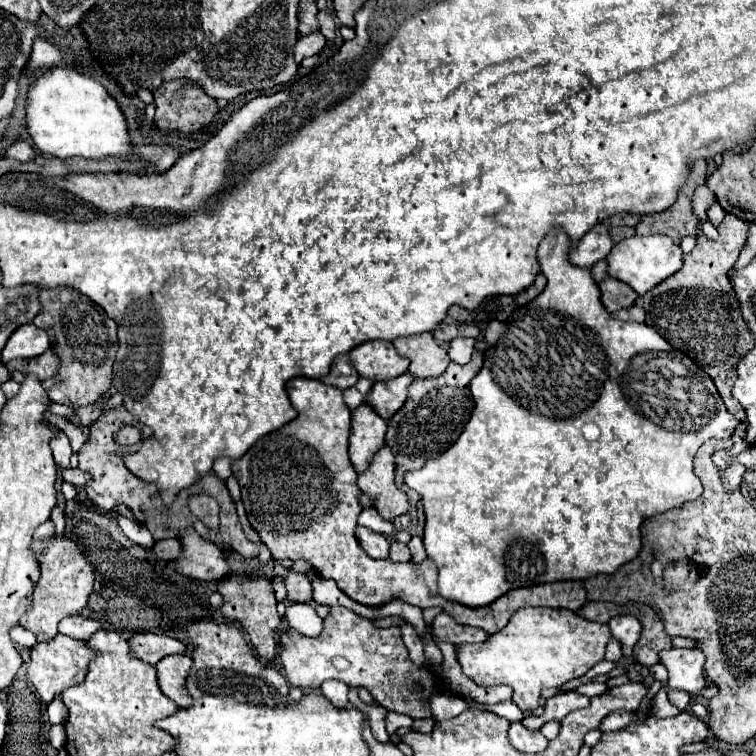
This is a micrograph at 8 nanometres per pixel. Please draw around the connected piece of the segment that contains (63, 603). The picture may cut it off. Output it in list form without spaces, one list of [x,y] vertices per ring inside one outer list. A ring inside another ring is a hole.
[[[53,538],[51,542],[33,540],[33,548],[41,566],[41,578],[33,592],[33,608],[21,618],[21,626],[31,630],[39,642],[49,642],[57,636],[57,624],[65,616],[77,616],[87,606],[95,576],[77,544],[69,538]]]

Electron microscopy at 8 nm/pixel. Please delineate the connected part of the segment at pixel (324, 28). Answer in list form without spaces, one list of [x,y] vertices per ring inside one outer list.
[[[321,10],[317,18],[319,18],[319,24],[321,24],[321,34],[327,40],[333,40],[335,38],[335,22],[333,22],[333,16],[327,10]]]

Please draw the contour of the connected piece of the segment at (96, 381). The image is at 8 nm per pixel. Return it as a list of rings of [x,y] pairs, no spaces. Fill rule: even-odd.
[[[69,286],[41,290],[41,304],[43,310],[35,316],[33,324],[47,332],[51,350],[59,358],[59,370],[55,376],[59,384],[49,388],[49,398],[71,408],[81,408],[97,402],[111,388],[111,366],[115,362],[117,338],[105,336],[115,336],[115,322],[99,304]]]

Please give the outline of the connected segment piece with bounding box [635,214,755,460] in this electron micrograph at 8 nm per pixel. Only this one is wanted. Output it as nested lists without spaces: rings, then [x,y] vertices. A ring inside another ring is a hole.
[[[727,214],[717,230],[719,238],[715,242],[699,234],[695,248],[683,258],[683,268],[675,272],[671,278],[663,280],[659,286],[651,288],[647,294],[639,296],[635,304],[645,308],[647,326],[663,334],[663,338],[667,338],[667,342],[673,348],[685,352],[703,372],[707,372],[713,378],[727,410],[739,420],[739,426],[731,436],[733,448],[725,454],[729,460],[731,456],[743,452],[749,444],[745,440],[745,410],[731,396],[731,386],[737,378],[739,360],[755,346],[755,336],[743,322],[739,300],[735,300],[735,290],[729,282],[729,270],[735,266],[739,252],[747,240],[749,224],[741,218]]]

